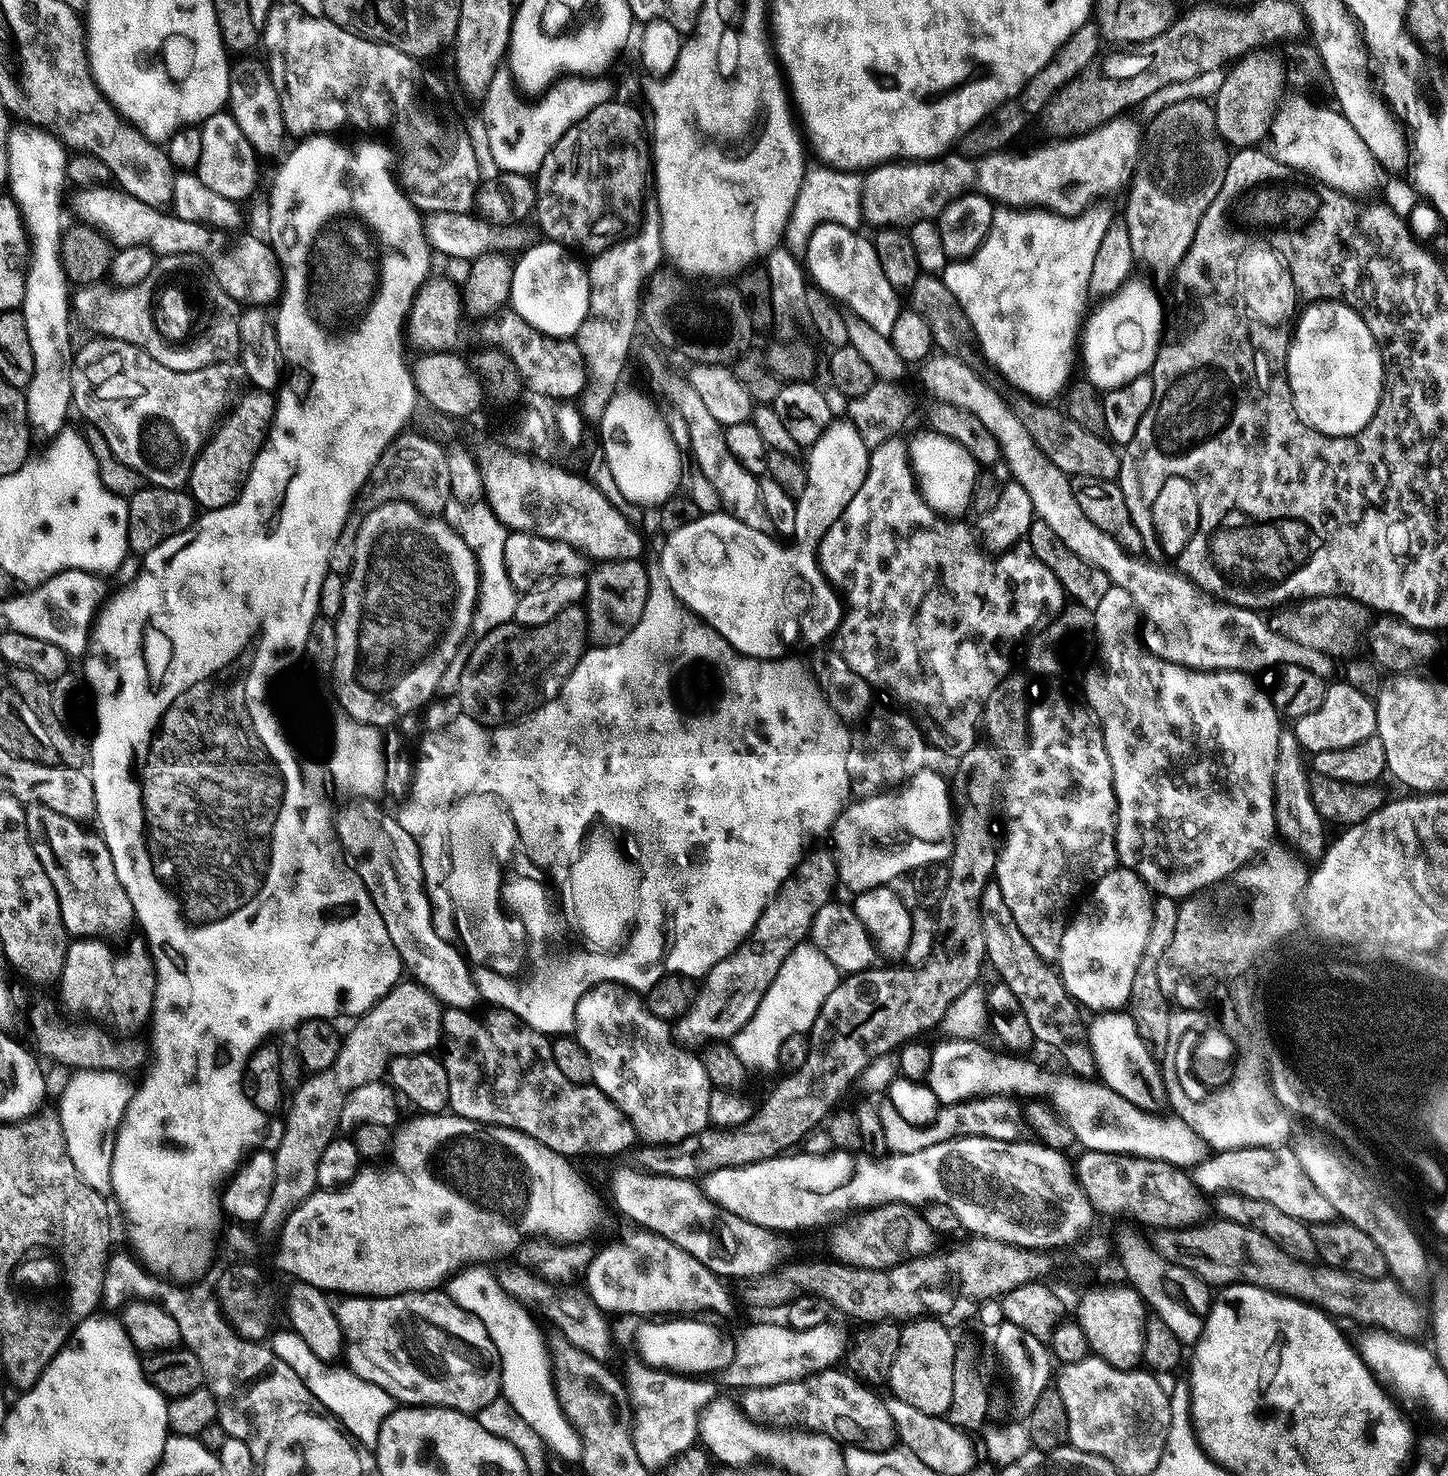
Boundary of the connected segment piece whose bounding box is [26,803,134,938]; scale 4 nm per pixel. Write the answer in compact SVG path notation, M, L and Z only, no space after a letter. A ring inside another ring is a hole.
M37 803L27 805L26 826L34 854L38 854L38 862L42 862L42 870L46 870L46 878L50 878L56 891L69 937L113 938L133 927L130 894L126 894L122 882L118 882L114 858L110 858L103 838L81 821L71 820L66 814L58 814L58 810Z

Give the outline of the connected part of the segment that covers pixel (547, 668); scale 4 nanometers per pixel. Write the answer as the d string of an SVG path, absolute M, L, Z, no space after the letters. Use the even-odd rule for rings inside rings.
M575 604L562 610L562 614L554 614L550 622L542 622L542 626L537 628L511 622L500 625L477 639L468 661L464 664L464 669L460 672L460 685L456 688L457 694L460 695L459 711L488 728L515 724L517 720L532 715L544 703L560 693L561 688L567 684L574 666L578 666L582 654L590 644L589 619L589 613L580 604Z

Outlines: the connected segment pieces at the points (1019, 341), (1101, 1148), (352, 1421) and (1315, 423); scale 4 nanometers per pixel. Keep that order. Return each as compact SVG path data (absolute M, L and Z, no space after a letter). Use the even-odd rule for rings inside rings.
M1000 206L992 213L992 225L982 242L982 246L972 256L962 260L952 260L944 267L942 279L945 286L950 290L950 294L956 299L963 319L972 327L972 332L976 335L976 340L980 343L980 348L984 351L984 356L1017 388L1020 392L1025 392L1028 396L1033 396L1033 401L1048 402L1055 392L1065 389L1069 383L1068 371L1072 366L1072 346L1077 345L1078 331L1082 326L1082 319L1085 317L1084 302L1089 301L1088 283L1090 282L1090 270L1094 267L1094 254L1098 254L1098 246L1102 246L1102 238L1106 238L1106 230L1109 221L1104 220L1104 216L1097 210L1081 213L1073 218L1061 218L1055 214L1046 213L1042 210L1037 212L1025 212L1015 210L1007 206Z
M944 1038L944 1041L931 1047L931 1060L924 1082L941 1105L956 1104L981 1096L1009 1095L1027 1099L1048 1099L1060 1113L1068 1126L1074 1131L1077 1143L1085 1150L1096 1153L1114 1153L1119 1156L1142 1157L1147 1160L1166 1161L1177 1168L1193 1168L1204 1157L1204 1143L1201 1137L1179 1116L1164 1118L1162 1114L1144 1112L1126 1098L1122 1098L1104 1083L1085 1077L1076 1077L1069 1072L1052 1072L1028 1059L1009 1052L994 1052L979 1039L957 1040Z
M285 1328L279 1332L275 1331L270 1338L271 1350L283 1364L290 1366L303 1384L311 1390L316 1400L331 1414L333 1419L354 1439L363 1449L375 1449L378 1440L378 1430L381 1429L385 1418L393 1413L398 1404L386 1390L380 1386L368 1383L364 1379L359 1379L349 1369L342 1368L338 1376L332 1373L324 1373L323 1361L318 1360L317 1356L310 1350L310 1346L302 1341L298 1333L290 1328Z
M1338 301L1310 304L1301 311L1288 343L1288 385L1292 394L1292 405L1294 410L1300 413L1300 420L1304 423L1305 429L1317 428L1320 431L1317 433L1324 438L1358 435L1372 421L1380 406L1384 382L1380 345L1359 312ZM1323 396L1328 403L1324 408L1324 416L1320 412L1306 412L1304 408L1310 407L1315 400L1320 400Z

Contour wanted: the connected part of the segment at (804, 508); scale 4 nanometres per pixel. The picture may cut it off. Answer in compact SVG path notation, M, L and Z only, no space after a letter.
M833 422L822 438L806 452L807 486L796 498L795 534L808 536L808 540L821 540L838 522L840 515L850 506L850 498L858 494L858 486L868 473L870 450L864 445L851 422Z

